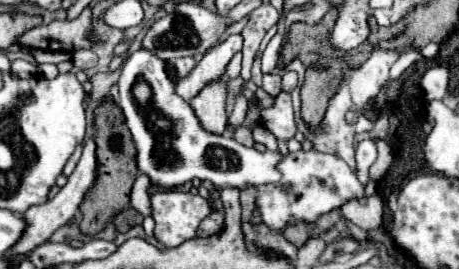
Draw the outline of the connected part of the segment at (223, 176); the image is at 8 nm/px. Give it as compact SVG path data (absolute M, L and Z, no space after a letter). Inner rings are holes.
M145 49L131 53L121 67L119 107L123 109L127 127L135 141L139 173L147 175L153 187L173 189L187 181L201 179L201 181L213 183L215 187L221 187L221 189L227 189L227 187L235 187L235 189L255 187L255 189L259 189L259 185L277 183L281 179L281 173L277 167L279 161L283 161L283 157L285 157L281 151L271 151L271 149L257 151L255 147L245 147L245 145L237 143L233 137L207 133L207 129L203 129L203 125L199 125L199 119L195 117L195 111L191 109L191 105L175 93L173 81L169 79L169 75L165 71L165 63ZM141 81L145 81L151 87L149 101L139 101L133 95L133 87ZM151 111L161 111L167 119L171 119L173 131L155 135L151 121L149 121ZM157 149L173 151L171 165L163 165L159 161Z

